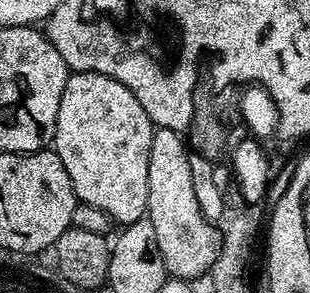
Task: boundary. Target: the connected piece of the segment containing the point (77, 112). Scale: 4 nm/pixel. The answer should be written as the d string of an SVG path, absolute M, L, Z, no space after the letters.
M72 72L62 90L62 102L58 106L54 150L58 154L58 158L62 158L62 166L66 166L66 174L70 174L70 182L77 201L81 204L98 206L98 210L106 210L108 217L120 226L145 219L148 211L148 163L150 162L150 142L153 131L152 119L146 114L146 110L142 110L142 102L138 102L138 98L134 98L134 94L130 94L130 90L126 90L126 86L122 86L122 82L97 72Z

